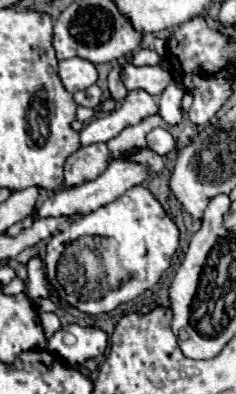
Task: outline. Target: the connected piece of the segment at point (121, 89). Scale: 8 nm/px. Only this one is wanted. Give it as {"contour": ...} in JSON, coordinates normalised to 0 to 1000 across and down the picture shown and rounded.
{"contour":[[[517,162],[492,168],[492,173],[475,173],[466,188],[458,188],[458,223],[466,223],[466,239],[475,239],[483,254],[525,254],[534,239],[542,239],[534,218],[508,203],[508,178],[517,178]]]}

